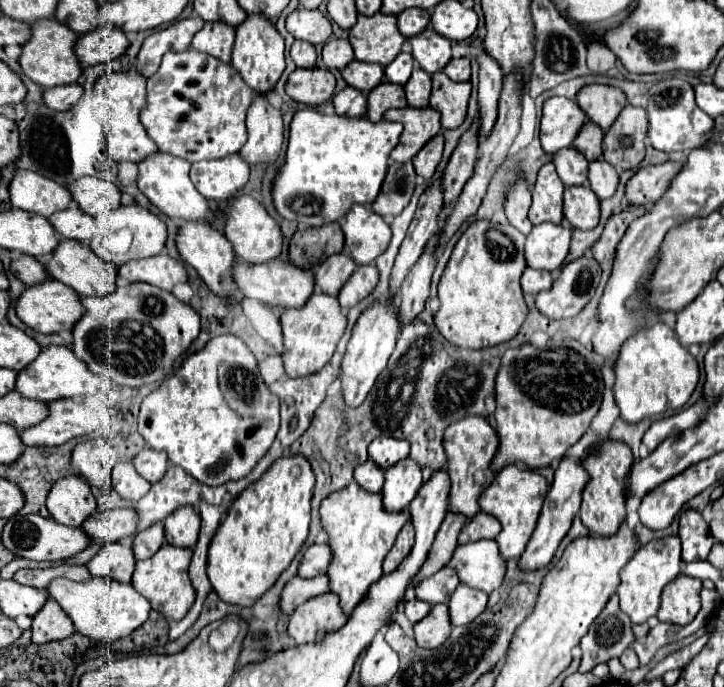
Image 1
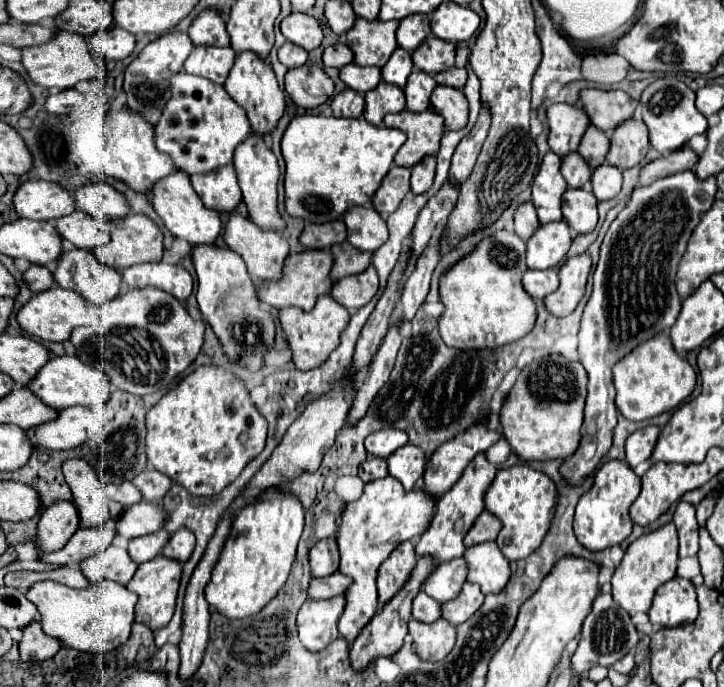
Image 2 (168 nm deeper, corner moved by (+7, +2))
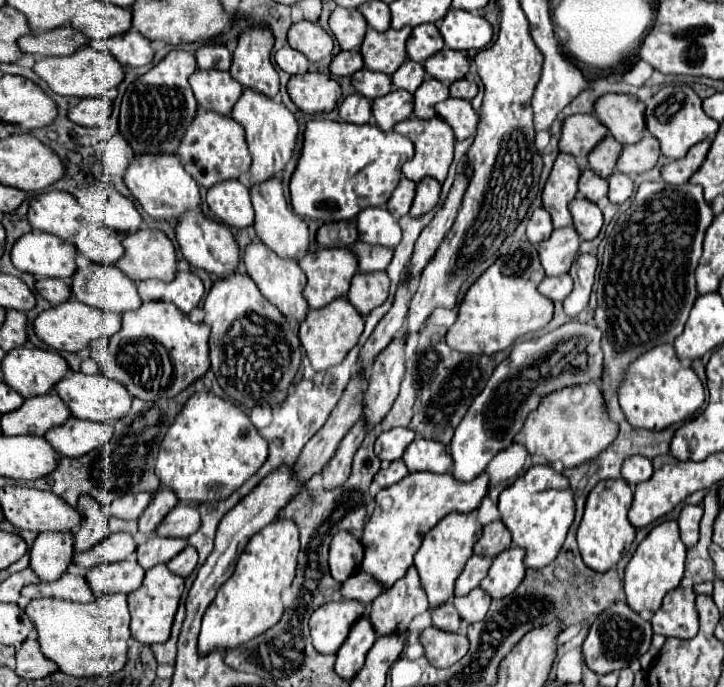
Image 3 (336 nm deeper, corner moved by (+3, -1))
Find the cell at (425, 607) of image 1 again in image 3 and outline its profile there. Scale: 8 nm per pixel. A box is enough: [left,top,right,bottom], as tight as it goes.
[430,601,462,633]

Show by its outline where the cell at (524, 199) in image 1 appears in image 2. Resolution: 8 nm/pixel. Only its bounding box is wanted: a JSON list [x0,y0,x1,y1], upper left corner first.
[514,202,540,240]

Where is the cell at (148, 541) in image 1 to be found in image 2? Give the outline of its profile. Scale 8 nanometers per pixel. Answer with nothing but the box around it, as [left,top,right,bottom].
[128,528,170,564]

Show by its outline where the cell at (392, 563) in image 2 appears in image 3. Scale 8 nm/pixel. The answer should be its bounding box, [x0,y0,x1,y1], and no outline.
[368,567,426,637]

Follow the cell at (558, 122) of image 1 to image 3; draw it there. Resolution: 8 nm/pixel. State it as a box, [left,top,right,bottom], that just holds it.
[560,115,608,157]

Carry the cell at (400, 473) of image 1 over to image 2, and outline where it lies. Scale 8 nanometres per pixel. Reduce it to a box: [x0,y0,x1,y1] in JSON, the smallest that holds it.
[386,444,426,492]

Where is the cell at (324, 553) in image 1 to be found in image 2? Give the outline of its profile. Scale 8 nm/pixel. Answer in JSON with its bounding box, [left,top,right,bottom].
[310,538,338,576]

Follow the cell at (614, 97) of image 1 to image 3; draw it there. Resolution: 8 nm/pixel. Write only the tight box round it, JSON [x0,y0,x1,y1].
[596,95,646,145]

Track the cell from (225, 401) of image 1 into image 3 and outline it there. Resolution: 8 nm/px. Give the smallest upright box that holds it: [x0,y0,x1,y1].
[156,393,268,505]

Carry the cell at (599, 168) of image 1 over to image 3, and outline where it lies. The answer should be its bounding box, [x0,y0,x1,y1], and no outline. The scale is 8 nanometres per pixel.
[608,171,634,203]

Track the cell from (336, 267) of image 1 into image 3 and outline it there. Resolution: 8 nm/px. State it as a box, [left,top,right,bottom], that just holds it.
[352,241,394,273]

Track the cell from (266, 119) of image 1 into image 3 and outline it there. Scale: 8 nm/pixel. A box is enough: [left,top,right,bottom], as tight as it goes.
[250,179,310,259]

